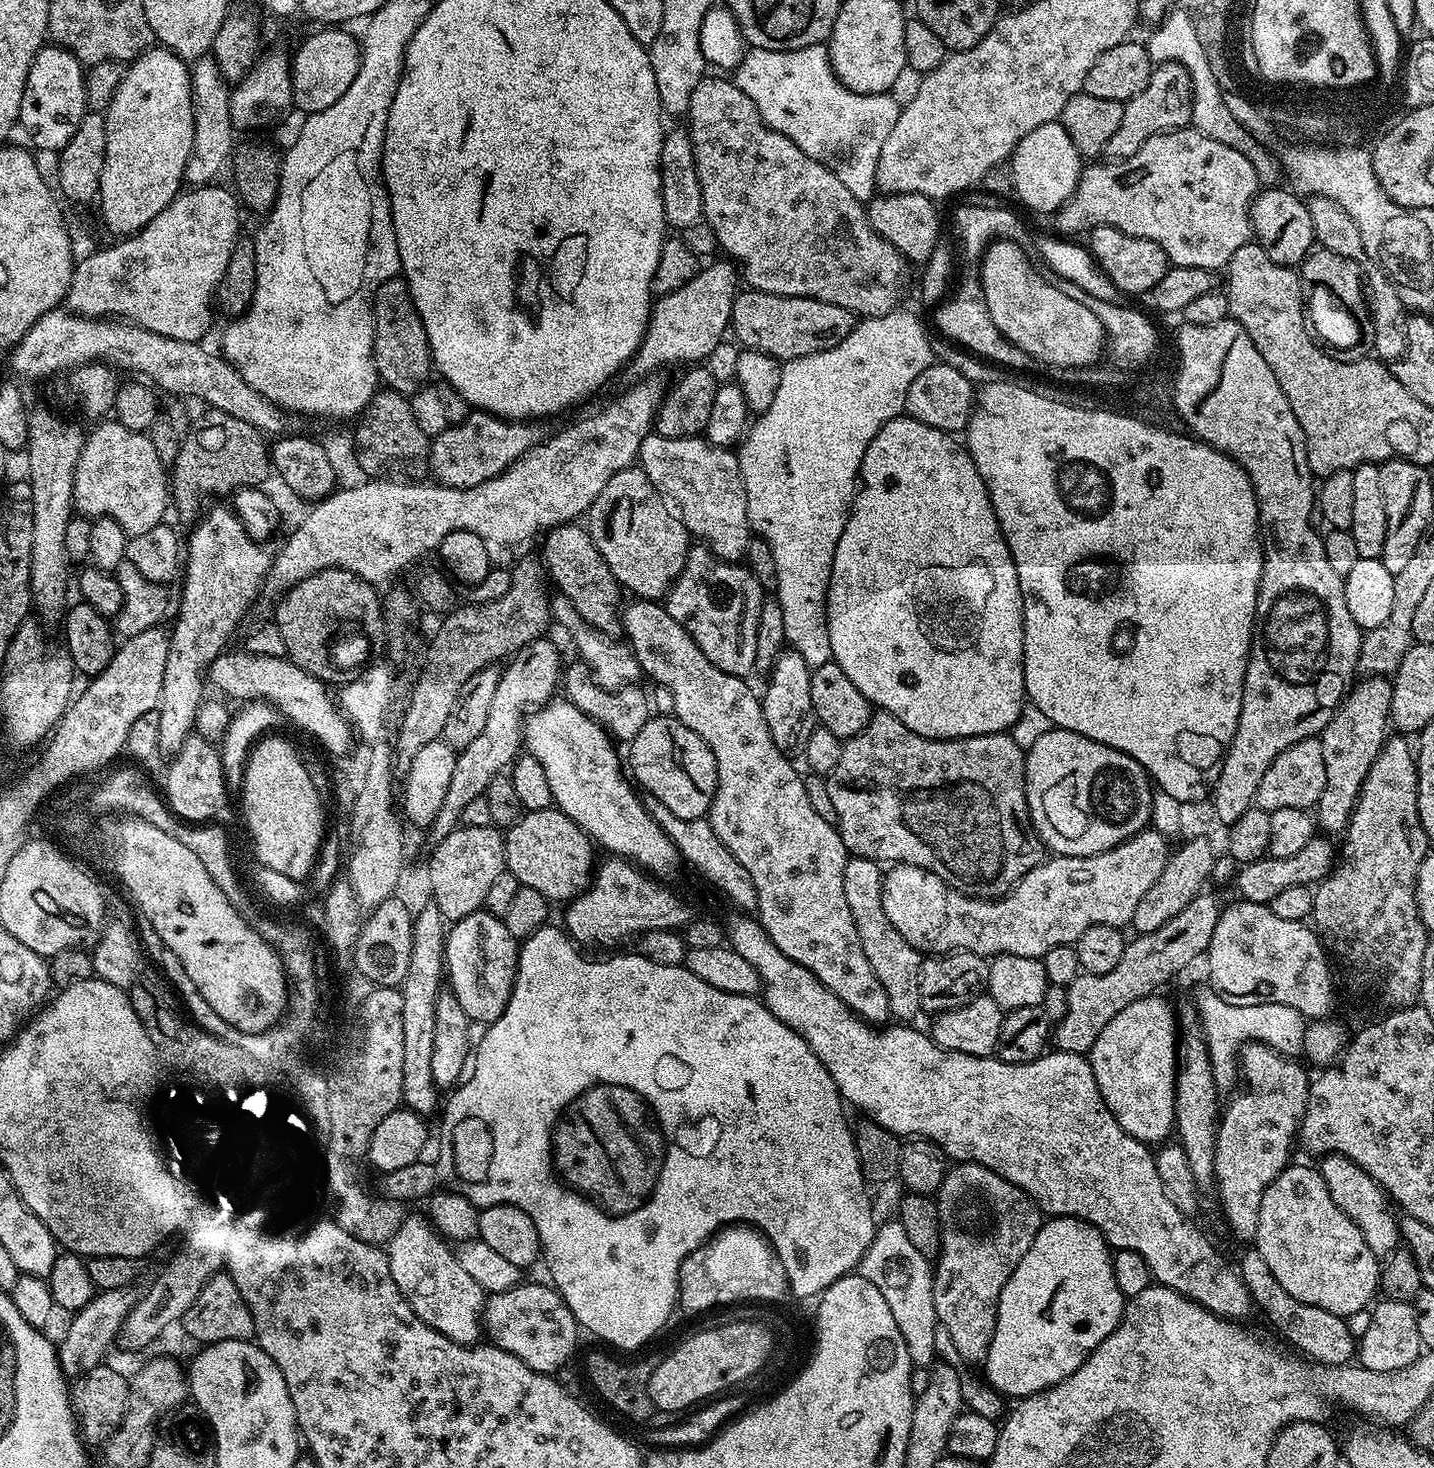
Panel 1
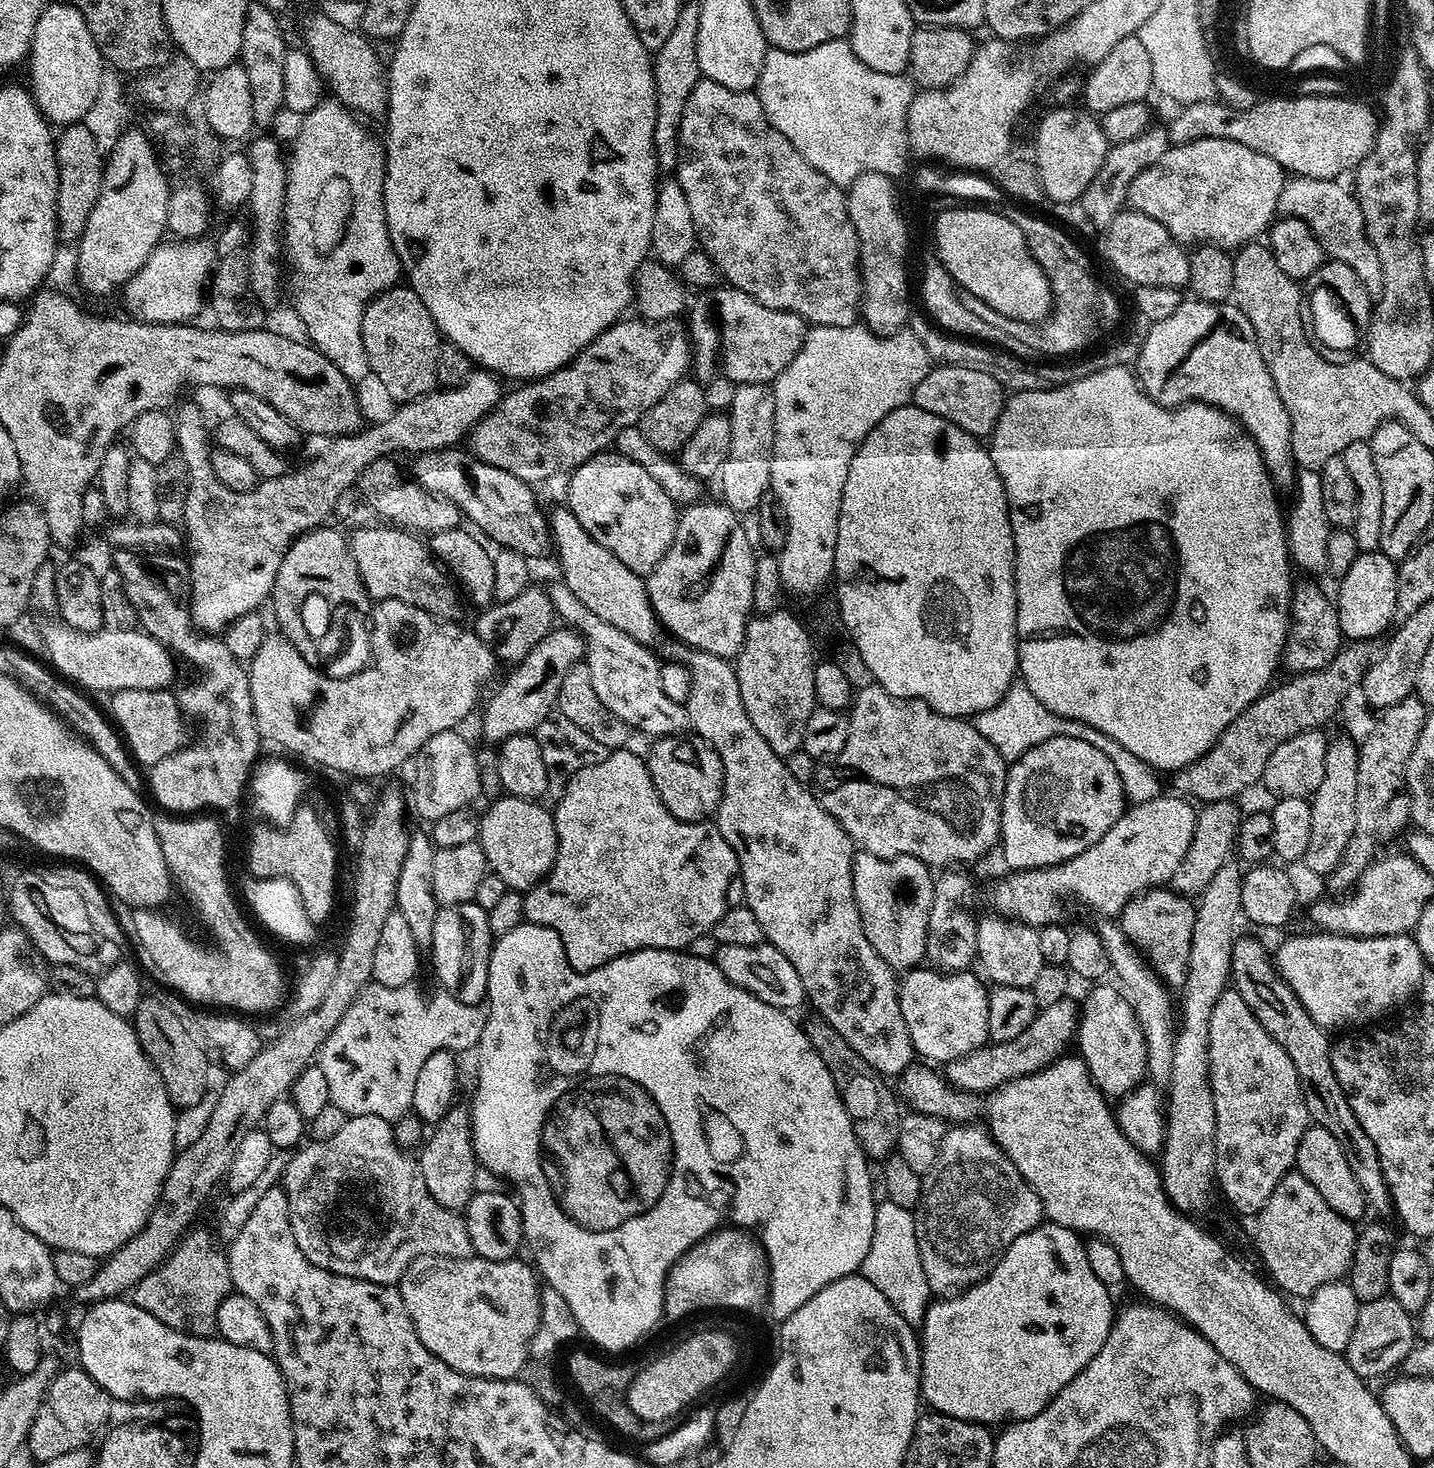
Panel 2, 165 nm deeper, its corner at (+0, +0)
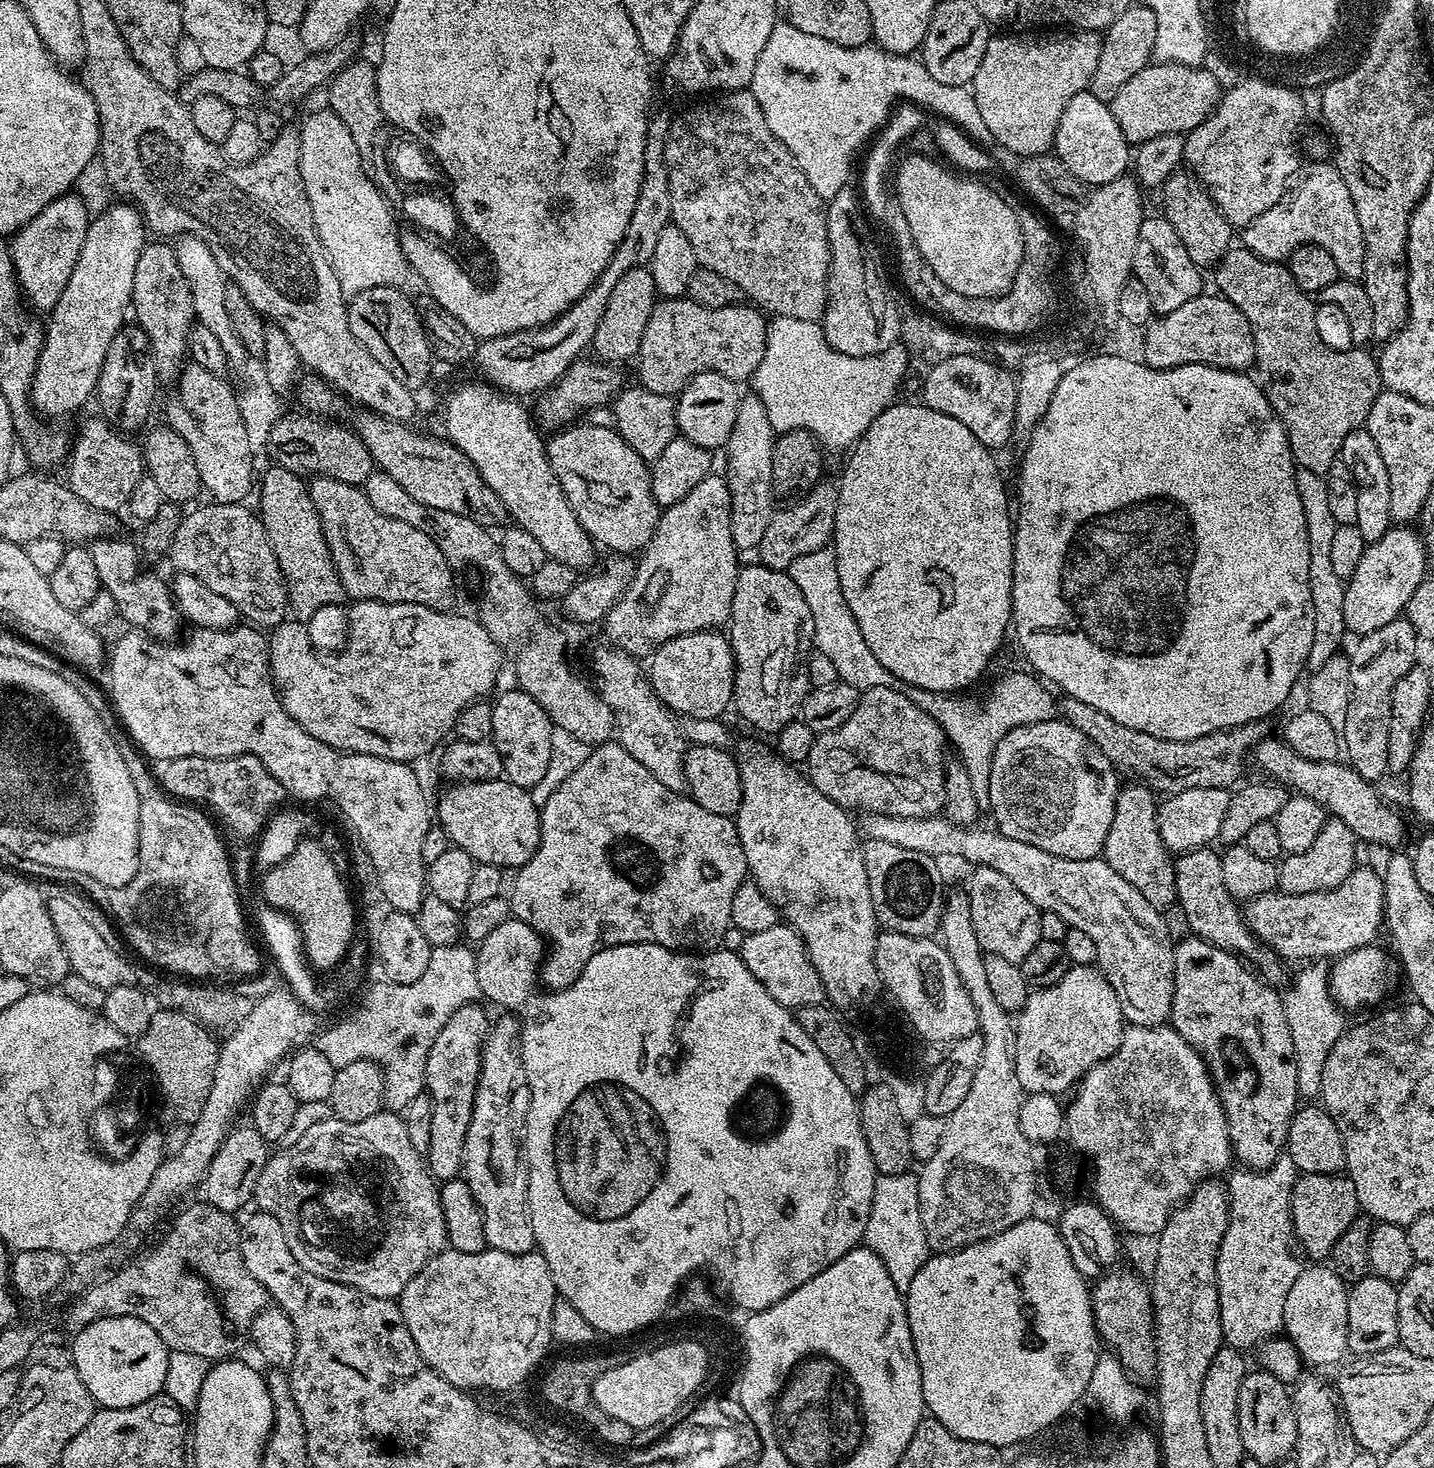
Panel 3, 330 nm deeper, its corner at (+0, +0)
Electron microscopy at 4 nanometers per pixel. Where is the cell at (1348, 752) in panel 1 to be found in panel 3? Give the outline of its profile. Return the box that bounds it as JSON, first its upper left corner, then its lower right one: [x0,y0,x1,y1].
[1276,818,1358,894]

